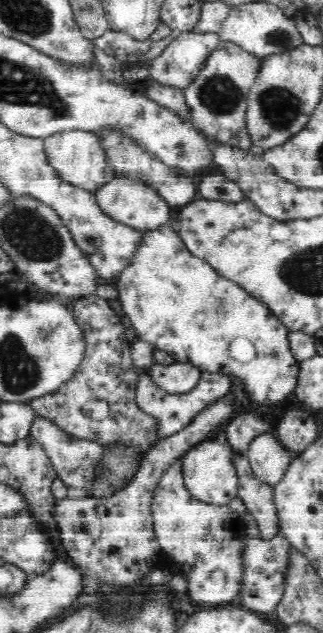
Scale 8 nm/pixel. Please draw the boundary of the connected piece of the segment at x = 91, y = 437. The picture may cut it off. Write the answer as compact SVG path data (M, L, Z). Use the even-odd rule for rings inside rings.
M90 296L75 301L74 322L80 327L85 340L85 354L76 374L58 391L29 403L41 419L54 423L68 437L92 441L99 445L112 442L127 444L138 453L144 454L157 445L160 437L159 420L144 412L136 400L138 377L134 373L130 348L132 342L126 339L126 321L122 313L114 311L106 296ZM88 402L106 402L109 414L102 420L88 417L82 408Z

